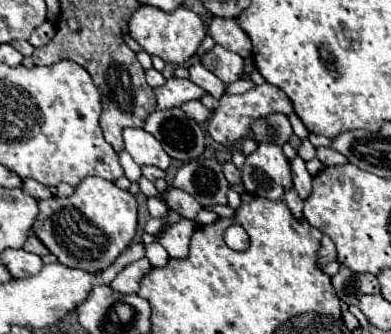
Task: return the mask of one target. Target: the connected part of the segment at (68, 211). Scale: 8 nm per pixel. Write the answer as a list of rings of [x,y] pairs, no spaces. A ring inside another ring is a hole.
[[[98,176],[82,180],[68,198],[52,196],[38,200],[40,214],[34,222],[36,238],[66,268],[78,268],[88,274],[106,270],[134,240],[136,234],[136,198],[128,190],[120,190],[114,182]]]

